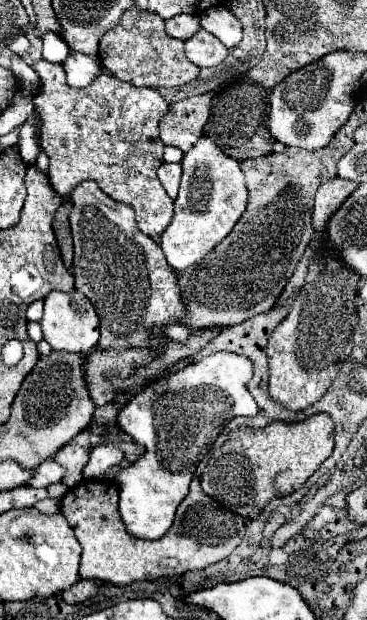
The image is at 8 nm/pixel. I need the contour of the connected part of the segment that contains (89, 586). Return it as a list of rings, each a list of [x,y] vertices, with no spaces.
[[[77,580],[71,588],[67,588],[61,596],[67,604],[79,604],[87,598],[93,598],[97,594],[97,584],[95,580]]]

